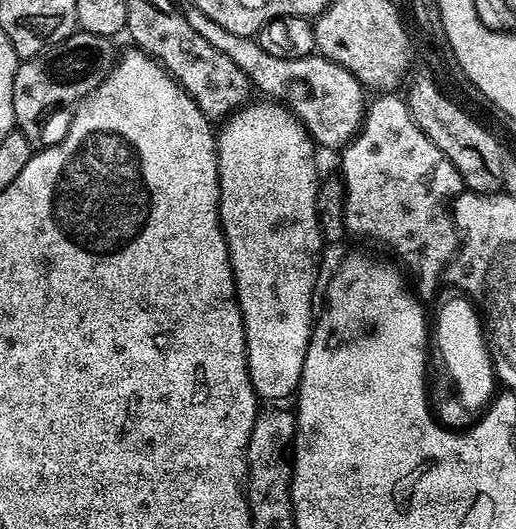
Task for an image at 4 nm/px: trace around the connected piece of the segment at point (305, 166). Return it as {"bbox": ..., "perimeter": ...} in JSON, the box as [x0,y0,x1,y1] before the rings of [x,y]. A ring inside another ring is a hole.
{"bbox":[215,101,323,401],"perimeter":[[[261,101],[265,103],[250,102],[248,105],[238,107],[232,115],[228,116],[220,124],[219,130],[216,132],[215,138],[217,140],[217,173],[219,175],[219,205],[221,206],[221,230],[225,233],[225,244],[229,246],[229,264],[233,266],[233,283],[237,286],[237,303],[241,306],[241,316],[243,317],[243,325],[245,326],[245,344],[247,345],[247,361],[249,362],[249,380],[253,386],[253,392],[256,393],[258,400],[265,401],[265,399],[273,399],[269,401],[281,401],[277,399],[285,399],[294,394],[297,386],[301,383],[301,374],[303,373],[303,361],[305,360],[305,351],[309,347],[309,336],[311,328],[315,323],[315,311],[313,315],[313,282],[317,279],[317,254],[323,248],[323,240],[321,237],[321,228],[317,225],[317,184],[319,182],[319,174],[317,175],[317,163],[313,160],[313,151],[315,151],[315,144],[312,137],[305,130],[304,125],[296,118],[296,116],[285,105],[278,105],[273,101]]]}

